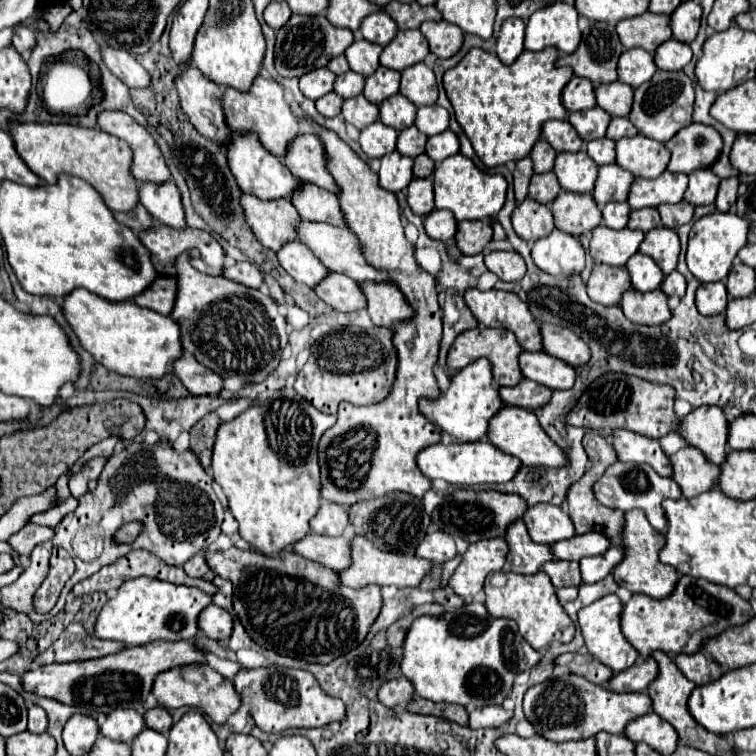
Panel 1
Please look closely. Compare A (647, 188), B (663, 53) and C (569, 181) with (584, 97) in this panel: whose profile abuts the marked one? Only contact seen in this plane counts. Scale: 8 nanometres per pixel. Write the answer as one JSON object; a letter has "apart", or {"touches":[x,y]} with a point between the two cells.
{"A":"apart","B":"apart","C":"apart"}

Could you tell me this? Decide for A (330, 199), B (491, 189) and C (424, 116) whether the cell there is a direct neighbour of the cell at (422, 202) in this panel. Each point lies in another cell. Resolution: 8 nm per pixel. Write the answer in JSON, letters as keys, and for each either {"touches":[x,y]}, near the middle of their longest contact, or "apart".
{"A":"apart","B":{"touches":[433,192]},"C":"apart"}

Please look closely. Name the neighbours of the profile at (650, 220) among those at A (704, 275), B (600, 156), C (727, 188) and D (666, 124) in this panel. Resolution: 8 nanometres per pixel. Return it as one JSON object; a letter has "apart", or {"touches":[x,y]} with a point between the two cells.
{"A":"apart","B":"apart","C":"apart","D":"apart"}

